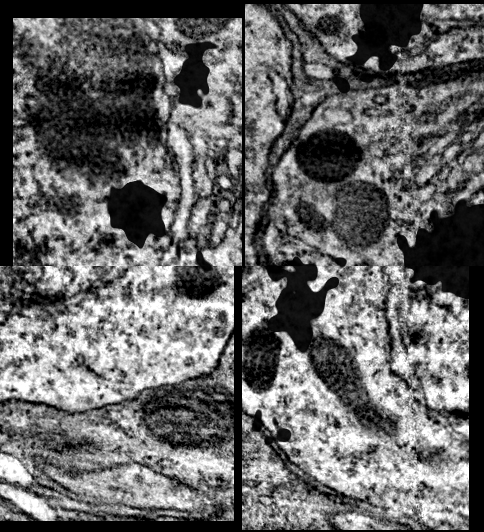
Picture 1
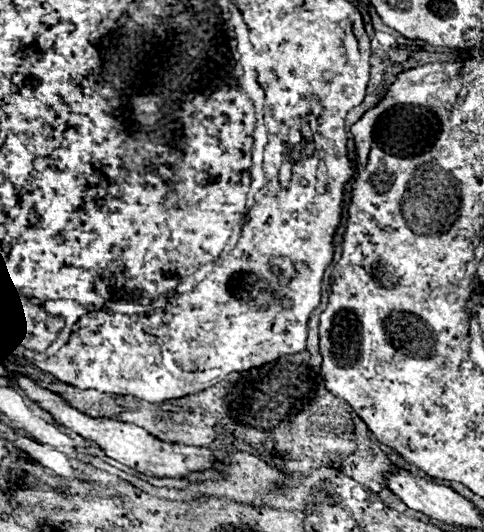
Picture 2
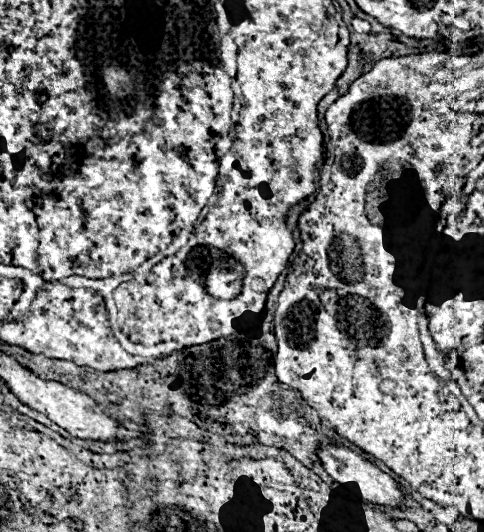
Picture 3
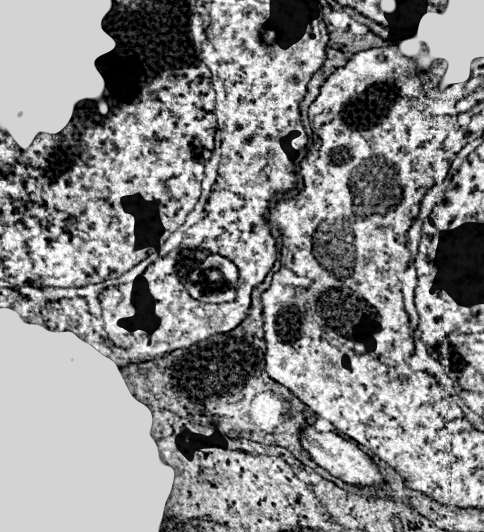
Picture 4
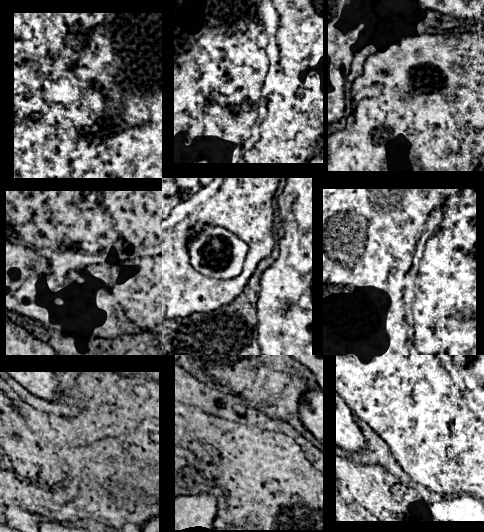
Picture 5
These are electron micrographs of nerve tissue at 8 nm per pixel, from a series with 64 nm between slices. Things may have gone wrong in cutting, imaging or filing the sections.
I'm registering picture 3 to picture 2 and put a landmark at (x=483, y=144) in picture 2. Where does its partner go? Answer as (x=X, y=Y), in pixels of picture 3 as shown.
(x=452, y=141)

